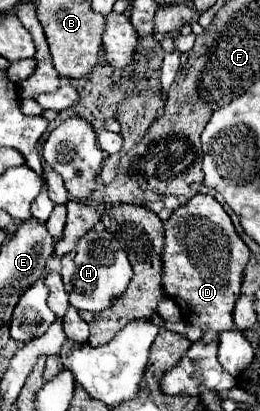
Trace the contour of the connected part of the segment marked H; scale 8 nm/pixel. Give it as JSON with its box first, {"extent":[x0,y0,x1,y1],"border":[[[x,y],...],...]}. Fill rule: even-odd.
{"extent":[61,224,133,312],"border":[[[103,224],[89,230],[77,244],[75,250],[61,258],[63,270],[63,282],[65,290],[69,292],[69,304],[77,310],[89,310],[89,312],[103,312],[113,306],[117,298],[127,290],[129,280],[133,276],[129,258],[125,250],[119,246],[119,242],[109,234]]]}

